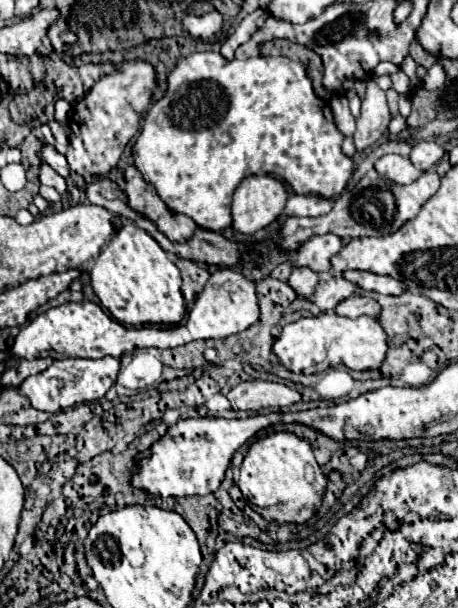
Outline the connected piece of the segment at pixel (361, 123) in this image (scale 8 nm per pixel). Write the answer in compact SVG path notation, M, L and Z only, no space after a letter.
M366 81L366 97L362 99L360 117L356 119L356 133L354 143L358 151L364 151L366 147L374 145L388 129L390 123L390 111L386 93L376 85L376 81Z

